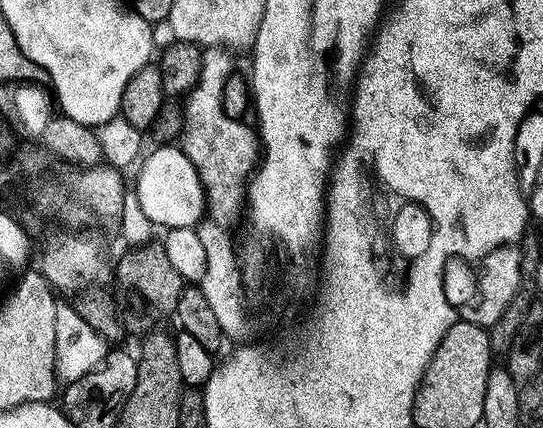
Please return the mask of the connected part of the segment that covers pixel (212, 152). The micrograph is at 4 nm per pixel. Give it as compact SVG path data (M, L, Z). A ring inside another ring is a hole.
M209 46L202 56L202 72L196 86L183 99L184 130L178 145L184 157L194 164L200 183L204 185L206 206L216 218L232 218L241 213L246 187L260 161L262 147L257 131L247 121L236 121L223 111L222 88L234 72L233 55L221 46Z

